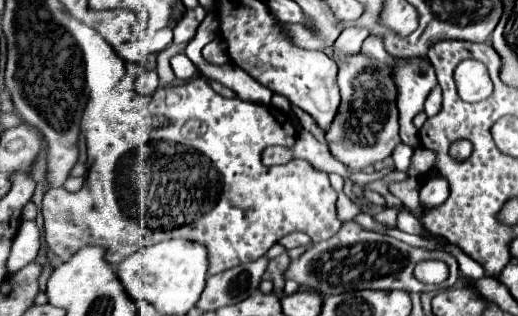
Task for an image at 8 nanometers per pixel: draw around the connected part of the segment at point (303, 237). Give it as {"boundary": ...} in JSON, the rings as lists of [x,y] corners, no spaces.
{"boundary":[[[295,232],[295,234],[287,234],[287,238],[281,238],[279,244],[283,244],[289,250],[289,248],[311,244],[311,238],[307,234],[303,234],[303,232]]]}

